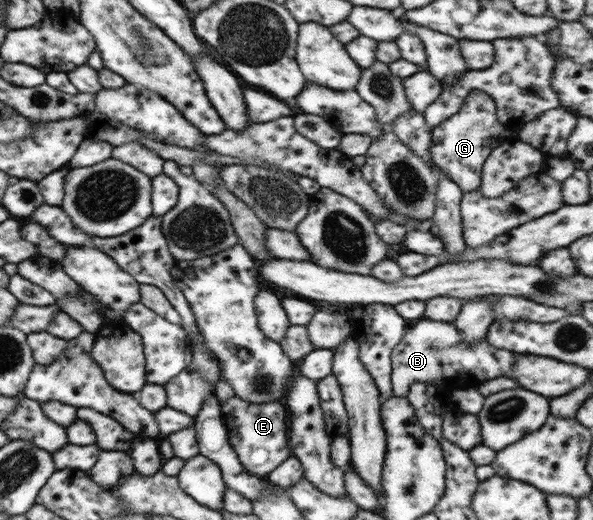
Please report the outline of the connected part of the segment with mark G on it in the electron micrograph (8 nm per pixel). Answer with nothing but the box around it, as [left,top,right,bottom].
[430,90,511,193]

